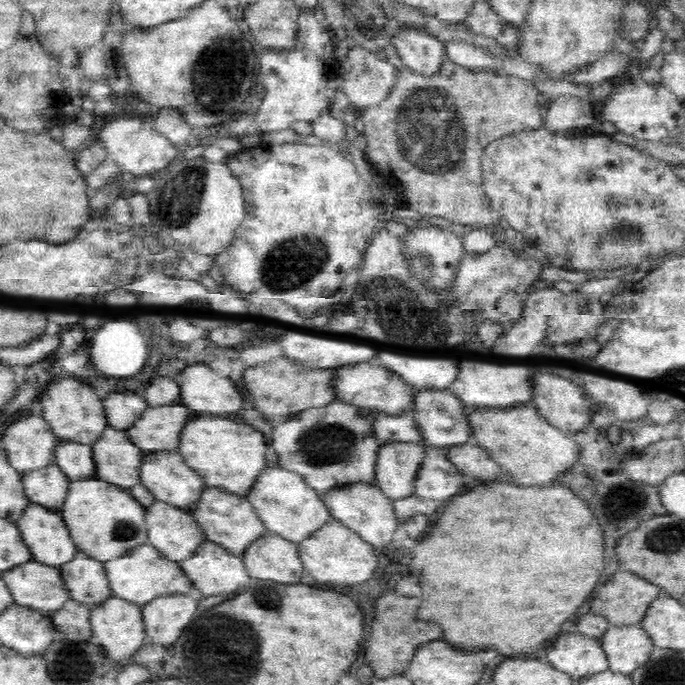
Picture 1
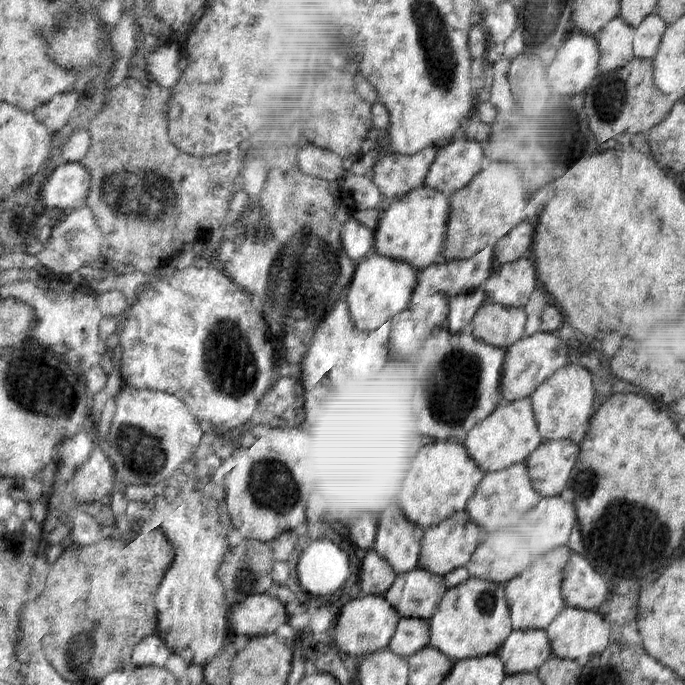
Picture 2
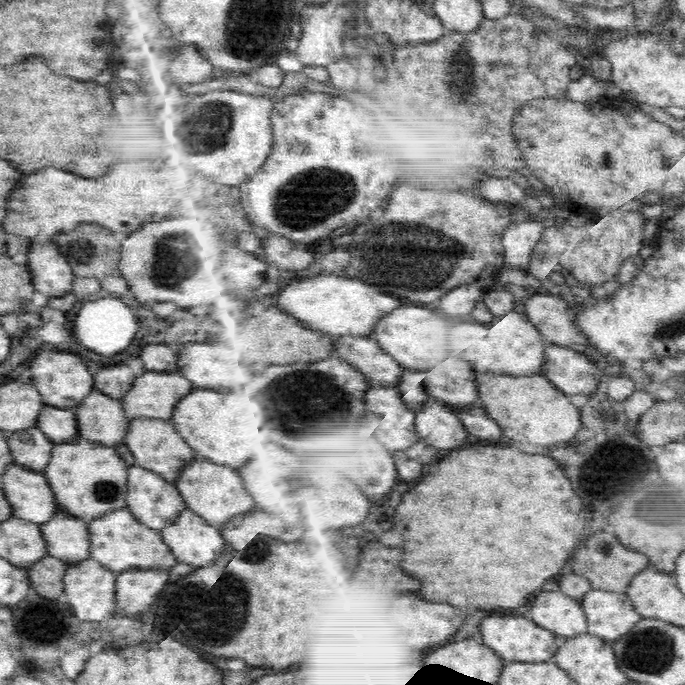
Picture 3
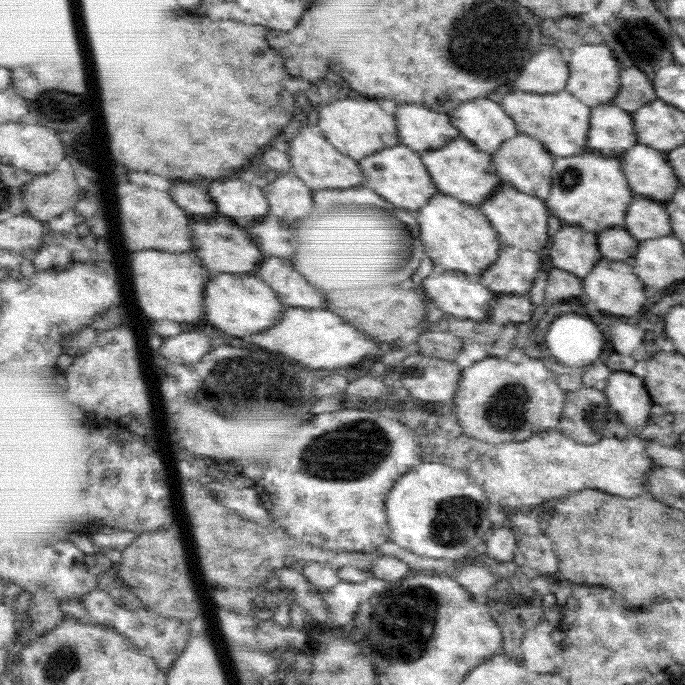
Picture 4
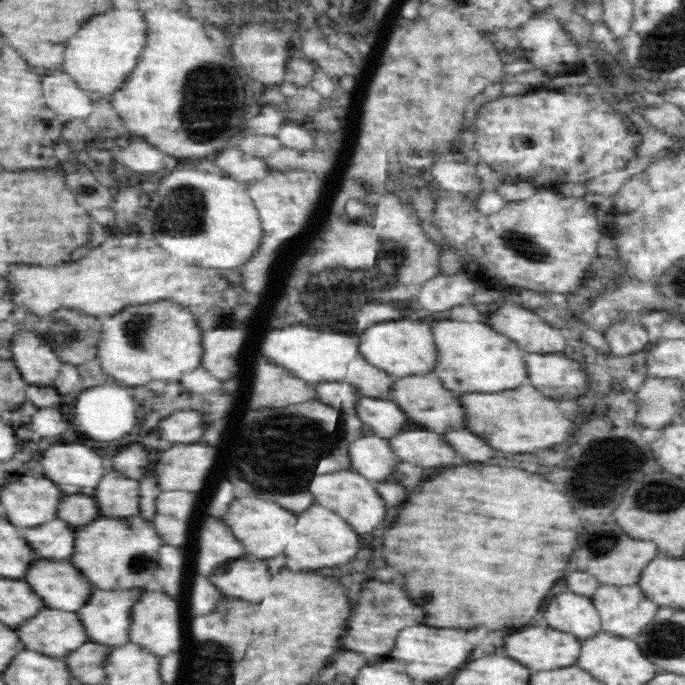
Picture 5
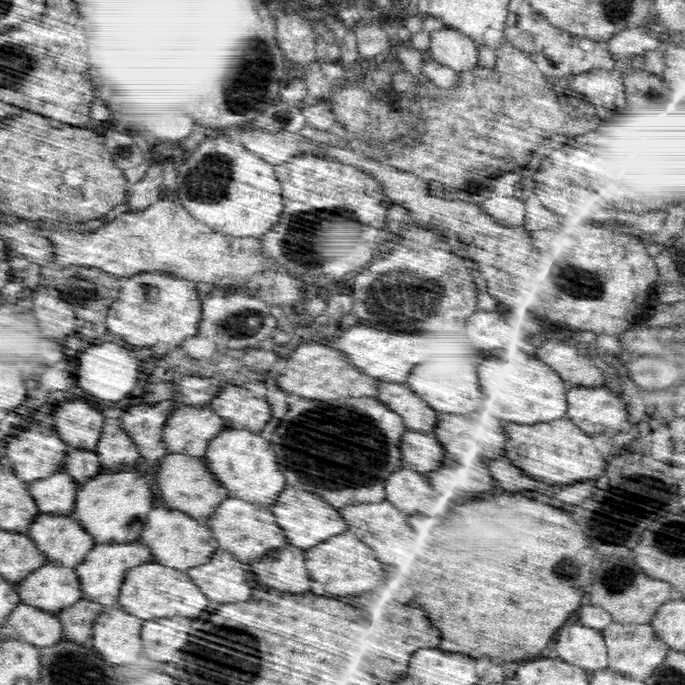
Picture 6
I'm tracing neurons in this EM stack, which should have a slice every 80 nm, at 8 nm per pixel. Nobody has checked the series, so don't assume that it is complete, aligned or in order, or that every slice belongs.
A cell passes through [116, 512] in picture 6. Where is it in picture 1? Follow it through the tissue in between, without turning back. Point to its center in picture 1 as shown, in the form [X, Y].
[104, 519]

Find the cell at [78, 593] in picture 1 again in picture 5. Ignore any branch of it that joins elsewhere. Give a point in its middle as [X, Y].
[107, 614]

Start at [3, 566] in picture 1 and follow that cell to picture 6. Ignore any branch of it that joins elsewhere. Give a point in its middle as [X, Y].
[16, 555]

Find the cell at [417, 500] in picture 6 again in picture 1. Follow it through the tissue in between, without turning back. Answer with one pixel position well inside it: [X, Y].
[398, 469]

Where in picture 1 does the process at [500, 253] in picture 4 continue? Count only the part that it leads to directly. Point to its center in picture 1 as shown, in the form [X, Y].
[162, 429]

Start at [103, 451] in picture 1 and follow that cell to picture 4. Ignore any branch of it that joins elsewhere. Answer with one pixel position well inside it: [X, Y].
[574, 251]

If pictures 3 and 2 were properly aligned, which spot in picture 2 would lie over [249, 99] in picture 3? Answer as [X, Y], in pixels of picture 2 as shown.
[118, 403]

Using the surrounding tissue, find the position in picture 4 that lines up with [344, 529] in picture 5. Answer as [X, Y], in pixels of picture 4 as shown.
[326, 133]

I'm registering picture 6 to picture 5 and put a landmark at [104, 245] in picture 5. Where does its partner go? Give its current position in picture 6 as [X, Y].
[131, 209]

